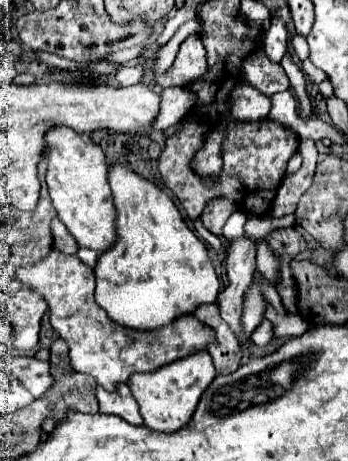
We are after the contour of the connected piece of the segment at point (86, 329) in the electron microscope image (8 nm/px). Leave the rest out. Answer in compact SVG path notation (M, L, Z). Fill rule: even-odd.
M51 249L47 257L31 265L17 269L17 279L43 295L49 305L49 319L53 329L67 341L71 367L79 373L91 375L97 379L97 385L113 391L119 383L125 383L131 373L155 371L171 361L177 361L185 355L191 355L197 349L205 349L213 339L211 327L205 327L195 315L183 315L173 319L167 327L155 331L139 331L123 327L109 319L109 315L95 303L95 275L93 269L77 255L63 255L59 249Z

